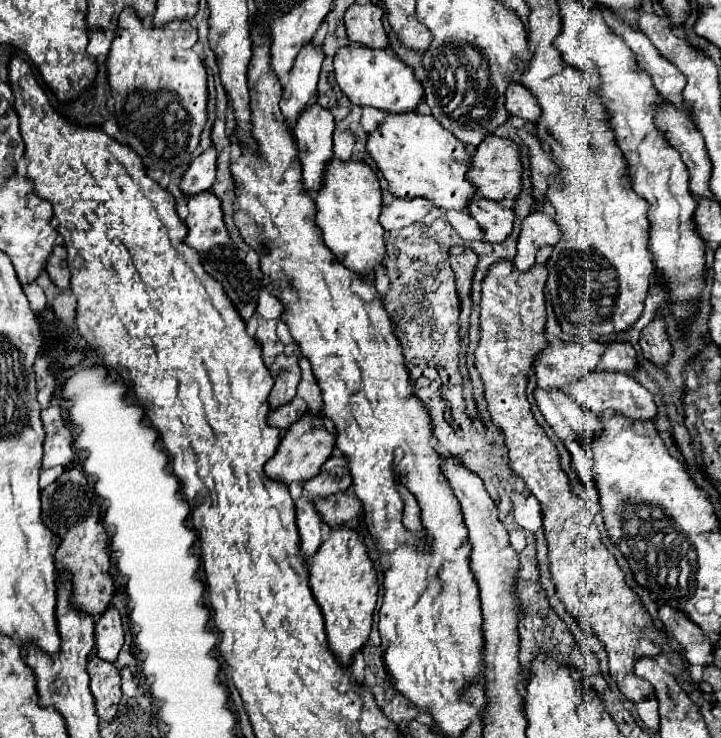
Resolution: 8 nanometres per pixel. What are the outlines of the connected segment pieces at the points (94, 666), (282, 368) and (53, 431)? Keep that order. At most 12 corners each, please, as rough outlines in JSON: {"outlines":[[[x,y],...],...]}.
{"outlines":[[[98,656],[88,660],[90,690],[102,722],[120,704],[120,672]],[[280,354],[270,366],[276,380],[272,410],[288,404],[300,384],[298,358]],[[60,404],[42,410],[44,468],[74,460],[74,434]]]}

